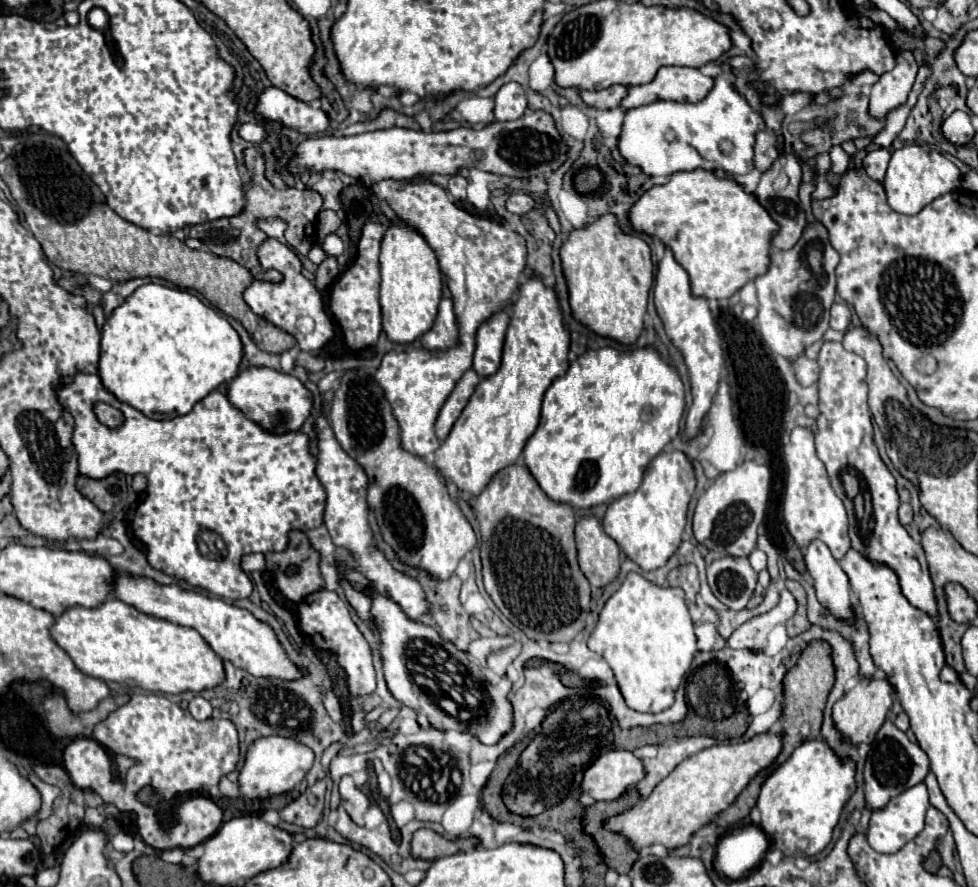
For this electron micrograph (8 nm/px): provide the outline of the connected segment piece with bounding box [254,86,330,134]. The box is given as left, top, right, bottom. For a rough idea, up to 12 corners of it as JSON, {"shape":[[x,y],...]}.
{"shape":[[274,86],[254,112],[302,134],[320,134],[330,120]]}

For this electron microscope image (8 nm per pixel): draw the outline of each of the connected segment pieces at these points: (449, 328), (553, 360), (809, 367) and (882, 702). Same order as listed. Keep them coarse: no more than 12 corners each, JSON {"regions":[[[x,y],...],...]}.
{"regions":[[[452,300],[440,302],[436,322],[420,342],[428,350],[458,344]],[[526,280],[502,364],[434,452],[478,496],[518,462],[568,370],[556,290]],[[806,356],[792,362],[792,370],[800,386],[818,380],[818,364]],[[860,678],[832,708],[842,740],[870,744],[892,706],[886,678]]]}

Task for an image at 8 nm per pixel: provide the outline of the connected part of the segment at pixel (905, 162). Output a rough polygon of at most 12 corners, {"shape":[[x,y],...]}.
{"shape":[[930,146],[892,152],[882,184],[892,210],[918,214],[960,188]]}

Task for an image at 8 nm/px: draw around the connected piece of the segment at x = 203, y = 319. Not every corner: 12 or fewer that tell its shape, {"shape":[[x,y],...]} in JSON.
{"shape":[[136,288],[98,376],[152,420],[238,374],[242,342],[188,290]]}

